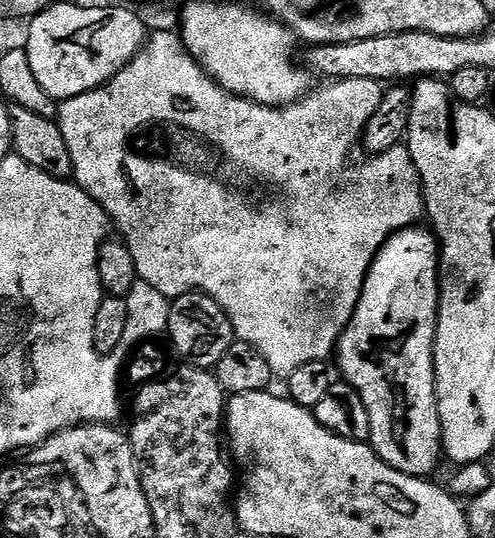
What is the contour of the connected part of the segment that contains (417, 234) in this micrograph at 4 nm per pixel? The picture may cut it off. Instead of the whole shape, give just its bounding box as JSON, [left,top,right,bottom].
[335,227,443,478]

